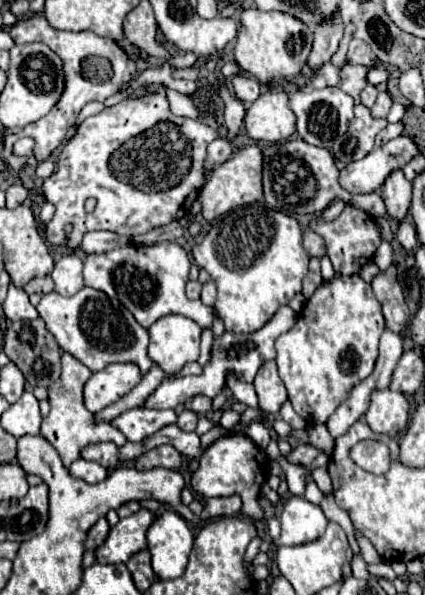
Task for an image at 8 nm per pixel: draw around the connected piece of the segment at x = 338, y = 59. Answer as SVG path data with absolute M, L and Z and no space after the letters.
M350 22L346 25L347 25L349 31L345 31L345 29L344 29L344 35L339 43L338 50L335 53L335 55L333 55L333 57L331 58L331 61L330 61L330 63L332 65L335 65L335 67L339 67L340 69L341 69L341 67L343 67L343 65L345 63L345 57L346 57L346 53L348 50L348 46L349 46L351 37L352 37L353 33L355 32L355 31L351 31L351 30L355 30L355 26L352 22Z

